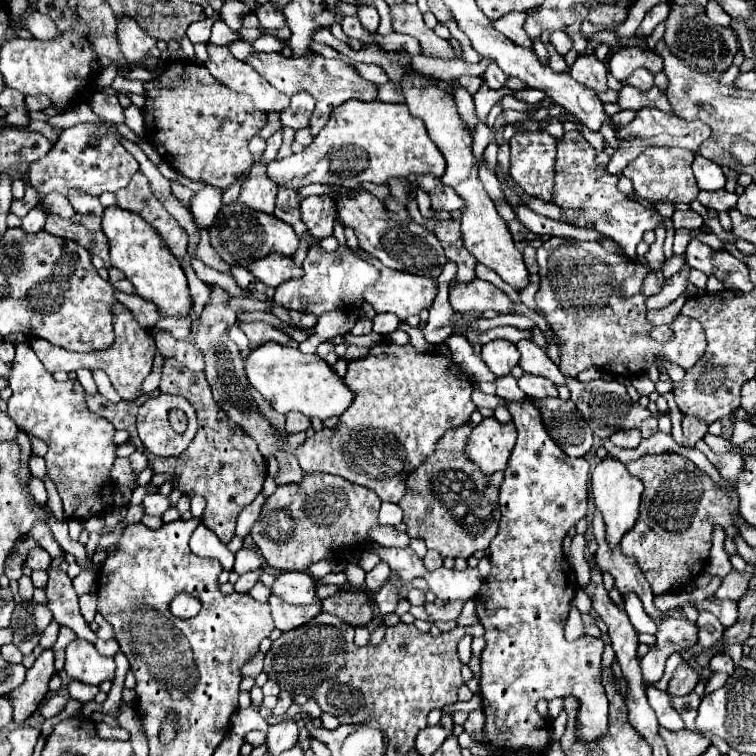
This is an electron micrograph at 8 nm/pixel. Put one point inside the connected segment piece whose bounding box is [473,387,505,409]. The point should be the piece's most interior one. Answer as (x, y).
(480, 399)

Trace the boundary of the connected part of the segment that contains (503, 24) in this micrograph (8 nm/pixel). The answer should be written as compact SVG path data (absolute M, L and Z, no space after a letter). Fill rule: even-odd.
M509 13L501 19L497 19L493 23L493 27L503 33L507 39L511 39L513 43L517 43L519 47L531 47L531 39L529 35L525 33L523 25L525 25L525 19L527 19L527 13Z

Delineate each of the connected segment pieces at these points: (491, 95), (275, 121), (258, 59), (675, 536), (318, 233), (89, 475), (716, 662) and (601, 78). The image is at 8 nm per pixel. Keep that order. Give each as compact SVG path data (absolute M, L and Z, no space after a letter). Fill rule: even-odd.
M483 81L481 89L475 93L475 107L477 107L477 117L481 117L483 123L487 123L487 115L491 111L491 107L503 97L503 95L512 95L513 90L503 88L499 91L493 91L487 87L487 83Z
M271 111L271 113L267 113L267 115L269 115L269 121L267 121L267 125L261 129L261 133L259 133L259 137L263 137L263 139L269 139L275 131L281 129L279 113L277 113L277 111Z
M235 41L229 47L229 51L241 61L249 61L281 93L295 95L297 91L307 91L315 99L315 109L313 109L311 123L309 123L309 129L311 129L313 137L325 127L331 111L337 105L349 101L349 99L361 99L361 101L377 99L379 87L371 81L365 81L357 73L357 69L353 65L345 63L343 59L325 59L317 53L309 53L309 55L303 55L303 57L285 57L283 53L263 53L263 51L257 51L247 41Z
M677 453L643 455L629 461L627 469L643 481L645 491L641 497L641 515L635 527L623 535L621 549L637 561L653 595L677 593L705 571L715 525L720 525L728 537L734 539L740 535L732 515L739 513L739 499L735 495L729 497L723 485L713 483L691 459Z
M305 197L301 201L301 219L317 239L333 235L335 217L337 207L329 197Z
M19 343L17 353L11 365L11 375L9 375L9 387L13 389L13 395L9 399L9 415L21 429L29 429L31 435L39 437L41 441L47 443L49 451L45 455L47 461L47 473L55 481L57 491L63 501L63 511L69 519L89 519L93 515L99 515L107 509L113 507L113 481L111 481L111 467L115 461L115 449L117 445L113 443L115 427L99 415L93 415L87 409L85 403L85 391L83 387L73 381L67 383L57 383L51 373L45 371L43 363L37 359L29 343Z
M717 653L717 655L711 659L709 669L715 671L715 673L717 673L717 671L723 671L723 673L731 675L731 673L735 671L735 663L733 663L733 659L731 659L729 655L721 655L721 653Z
M581 55L573 67L571 67L571 77L595 91L597 95L607 91L607 67L595 57L595 55Z

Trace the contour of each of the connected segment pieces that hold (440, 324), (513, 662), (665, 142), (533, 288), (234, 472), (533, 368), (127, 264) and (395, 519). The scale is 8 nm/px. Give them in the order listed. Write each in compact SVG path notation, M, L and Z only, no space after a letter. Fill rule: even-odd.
M447 260L441 275L437 278L439 291L437 291L433 307L429 309L429 319L427 319L427 325L423 329L423 335L431 345L441 345L453 333L451 321L453 321L455 311L449 303L448 286L456 272L457 266L455 263Z
M525 397L523 401L507 401L507 409L509 413L513 415L513 423L517 427L517 443L511 451L511 457L509 457L509 465L505 469L505 479L501 483L501 491L499 491L499 505L501 505L501 523L499 523L499 533L497 537L491 541L491 555L489 555L489 561L491 561L491 573L487 575L487 579L483 581L481 585L481 591L479 595L475 595L475 603L477 603L477 617L479 621L483 623L485 627L485 649L481 653L481 697L483 697L483 711L485 711L485 743L493 745L495 749L499 751L517 751L517 749L533 749L535 753L543 753L551 741L551 725L547 719L543 719L535 705L539 699L545 699L545 701L551 701L555 697L568 697L574 696L581 701L581 711L577 715L577 729L581 731L581 735L589 741L605 735L605 729L607 729L607 697L605 697L605 689L601 685L601 653L603 653L603 639L595 639L595 637L589 637L589 635L583 635L579 637L577 641L569 643L565 637L563 637L563 617L569 613L571 609L571 601L573 601L573 595L575 595L575 589L577 589L577 581L575 581L575 571L571 569L571 565L567 563L565 555L563 555L563 549L561 549L561 541L563 537L567 535L567 531L571 527L575 527L575 523L579 519L585 517L585 511L587 511L587 479L589 479L589 463L587 459L571 459L569 455L565 455L555 443L553 439L549 439L549 433L545 431L545 425L541 425L541 413L537 411L537 407L533 407L533 399Z
M645 107L643 111L637 113L637 117L629 125L619 129L619 137L627 137L627 135L635 135L635 137L629 139L629 141L625 141L625 139L619 141L619 151L615 151L615 155L611 157L611 161L607 165L607 171L611 175L621 176L621 171L627 167L627 163L633 161L637 155L641 155L651 145L657 145L657 147L683 147L683 149L689 149L689 151L697 153L699 145L705 139L711 137L711 127L701 123L699 119L687 121L687 119L677 117L677 115L665 115L663 111L653 109L653 107Z
M530 283L526 288L521 290L519 293L520 300L530 309L536 311L538 314L542 315L545 320L547 317L538 309L537 306L531 306L531 300L534 300L534 295L539 290L539 283Z
M165 359L163 377L159 387L153 395L159 393L173 393L185 395L193 407L197 409L199 417L199 431L191 445L181 453L181 457L153 457L149 455L149 463L153 465L155 473L173 473L177 481L173 483L185 495L201 495L205 497L206 507L202 516L205 523L221 543L229 543L235 535L235 523L239 513L261 493L263 481L267 475L267 461L259 453L255 441L241 431L235 423L229 423L229 417L221 407L217 407L211 387L205 379L205 373L195 373L185 369L175 359ZM181 465L181 467L179 467ZM193 467L193 469L191 469Z
M523 339L523 341L517 343L517 349L519 349L519 353L521 353L519 367L521 367L525 373L533 373L533 375L547 377L547 379L551 379L555 385L565 383L565 377L563 377L563 373L559 371L559 367L557 367L533 341Z
M107 207L103 215L103 233L109 239L111 265L121 269L127 279L135 285L137 295L153 301L159 307L161 317L185 317L191 313L191 295L187 287L185 273L177 263L177 257L165 247L165 241L157 231L137 213L125 211L121 207ZM161 249L161 253L157 253Z
M383 503L379 511L379 525L399 525L403 519L403 511L395 503Z

